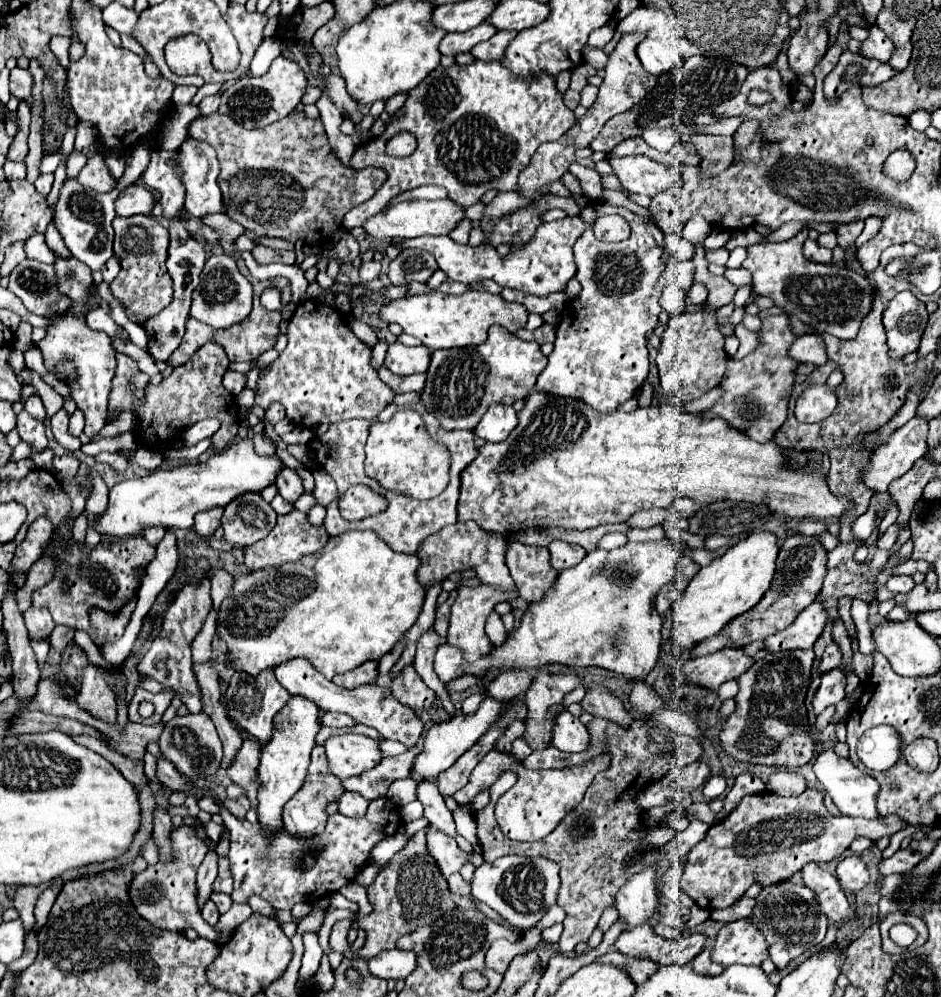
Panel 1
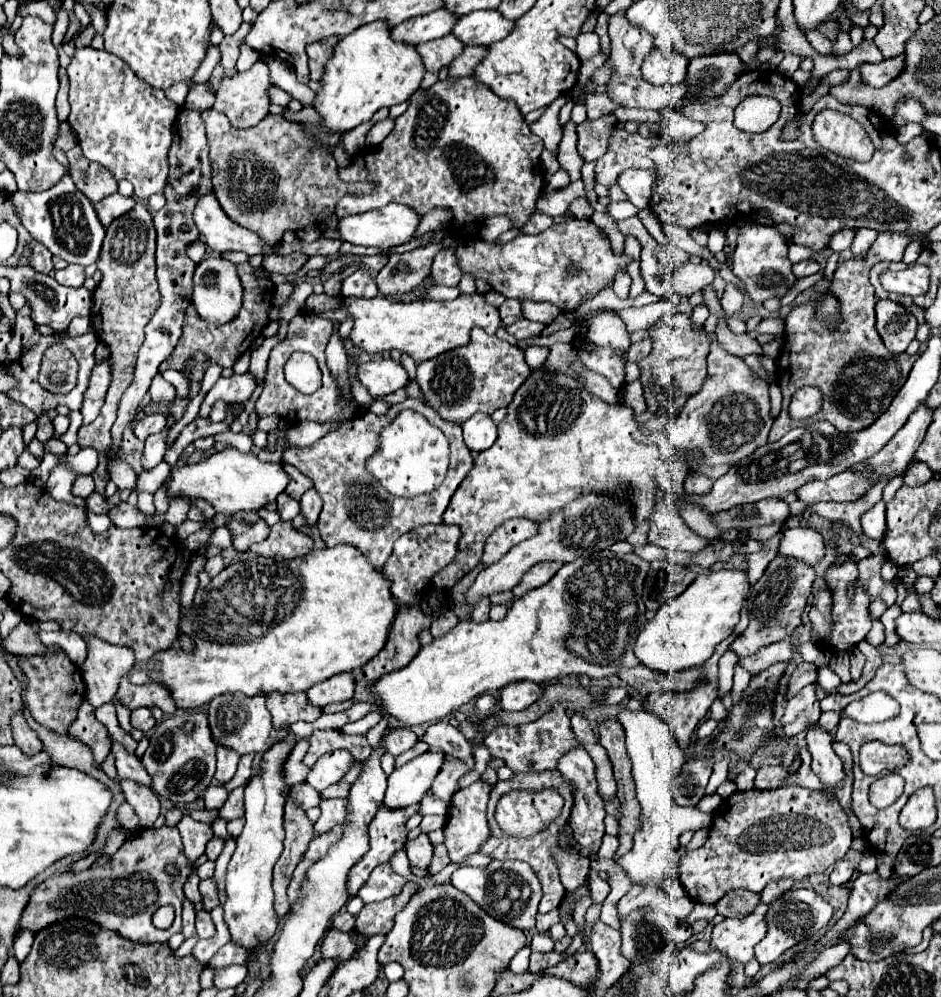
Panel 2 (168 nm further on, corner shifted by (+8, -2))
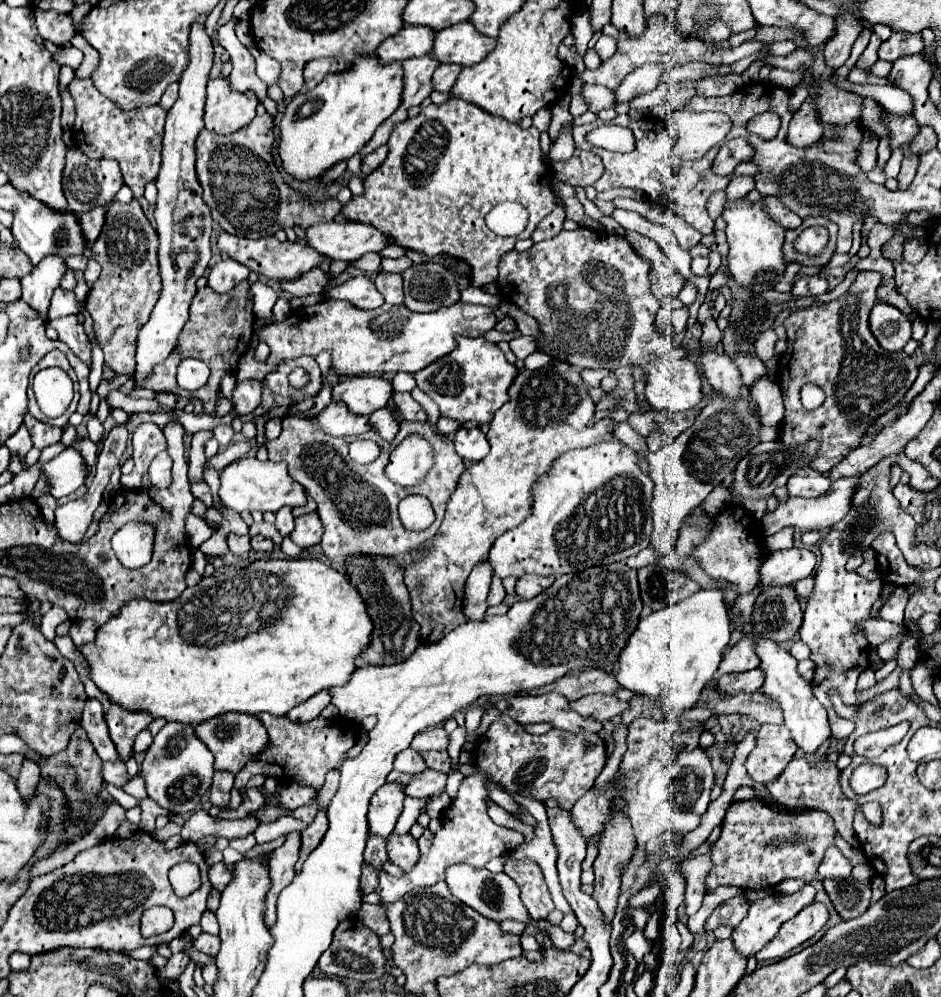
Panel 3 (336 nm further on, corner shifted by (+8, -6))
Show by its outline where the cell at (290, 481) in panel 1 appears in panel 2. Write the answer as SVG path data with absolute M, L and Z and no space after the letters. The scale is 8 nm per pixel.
M282 492L282 494L276 498L276 502L278 502L280 520L288 522L288 520L292 520L294 516L300 514L300 504L298 504L294 498L290 498L286 492Z

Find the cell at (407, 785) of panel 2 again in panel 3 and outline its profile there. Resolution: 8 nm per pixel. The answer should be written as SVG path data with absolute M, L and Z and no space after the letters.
M384 784L376 796L370 800L370 810L368 810L368 822L372 824L370 834L378 836L390 836L402 810L404 810L404 794L406 784Z

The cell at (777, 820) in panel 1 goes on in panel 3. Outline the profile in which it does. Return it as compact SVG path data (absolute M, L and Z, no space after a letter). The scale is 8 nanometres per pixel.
M758 798L732 802L722 820L722 834L710 850L712 870L704 880L706 892L714 892L718 886L736 886L742 892L768 890L786 878L810 882L826 848L834 846L836 834L834 820L824 810L774 808Z

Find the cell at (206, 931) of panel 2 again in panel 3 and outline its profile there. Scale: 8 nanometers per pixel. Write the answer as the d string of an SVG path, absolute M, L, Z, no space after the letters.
M202 932L202 934L196 938L194 948L200 950L200 952L204 952L204 954L216 956L216 952L220 950L220 938L218 938L218 936L212 936L212 934L208 934L208 932Z

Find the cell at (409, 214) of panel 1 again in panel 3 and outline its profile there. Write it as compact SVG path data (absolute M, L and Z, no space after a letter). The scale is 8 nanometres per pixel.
M328 222L306 230L310 248L332 260L356 260L366 252L382 252L392 236L368 222Z

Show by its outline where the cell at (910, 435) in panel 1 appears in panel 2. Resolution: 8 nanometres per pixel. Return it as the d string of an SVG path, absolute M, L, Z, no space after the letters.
M854 470L840 472L824 482L808 482L798 488L796 496L804 504L816 502L852 502L868 488L868 478Z

